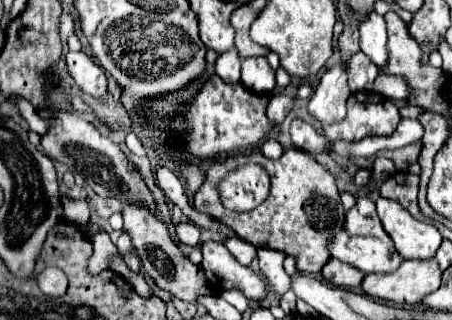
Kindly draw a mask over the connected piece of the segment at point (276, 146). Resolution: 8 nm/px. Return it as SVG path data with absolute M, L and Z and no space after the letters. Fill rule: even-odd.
M268 139L268 141L264 141L260 149L262 149L262 155L264 155L266 159L278 159L278 157L284 153L282 145L280 145L278 141L274 141L274 139Z

